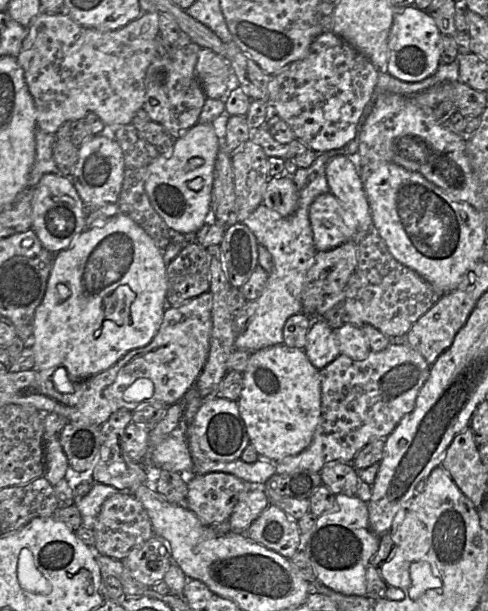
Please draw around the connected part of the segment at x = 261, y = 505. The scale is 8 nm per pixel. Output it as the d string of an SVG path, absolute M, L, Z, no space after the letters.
M246 483L244 491L240 494L237 504L229 517L231 532L244 533L257 517L269 506L264 485Z

